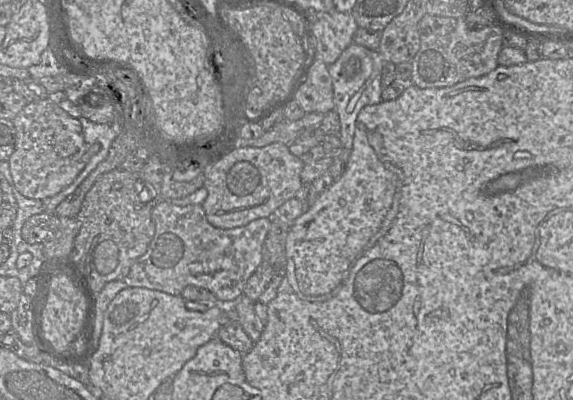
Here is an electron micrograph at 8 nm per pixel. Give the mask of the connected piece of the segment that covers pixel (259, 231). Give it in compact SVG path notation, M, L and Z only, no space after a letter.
M171 201L158 202L151 216L155 223L155 235L145 254L137 258L123 279L127 287L148 288L179 296L186 286L193 285L212 292L219 304L229 305L243 294L247 280L263 261L262 247L270 228L270 218L258 218L244 226L222 229L209 223L201 204L179 206Z

